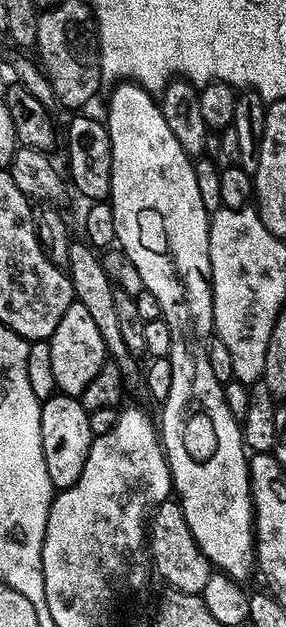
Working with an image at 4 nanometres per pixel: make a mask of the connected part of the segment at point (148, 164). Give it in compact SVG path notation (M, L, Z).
M122 81L117 84L118 87L110 95L110 108L104 114L104 122L110 140L112 141L112 189L110 190L109 204L116 217L116 243L120 250L126 254L128 261L136 265L140 273L140 281L143 288L160 301L162 310L162 320L168 325L172 332L172 349L168 356L172 365L172 389L168 389L168 397L161 404L162 423L160 419L160 442L163 451L166 452L166 464L170 466L170 477L172 480L172 491L176 496L176 501L182 507L184 517L188 521L188 529L192 529L192 535L200 545L200 549L210 559L211 564L221 574L229 575L235 581L246 581L250 575L250 570L256 567L256 544L254 541L254 502L250 496L250 460L248 458L248 448L243 442L243 428L239 420L234 419L229 412L228 405L225 404L225 393L223 383L216 381L216 373L212 373L212 365L208 361L208 344L212 338L214 328L213 315L213 289L211 287L210 261L209 261L209 229L212 218L211 212L207 211L204 201L200 197L200 185L196 183L196 173L194 172L194 163L186 155L184 149L180 147L180 142L168 129L168 122L164 119L164 113L159 107L159 100L151 92L139 87L133 81Z

